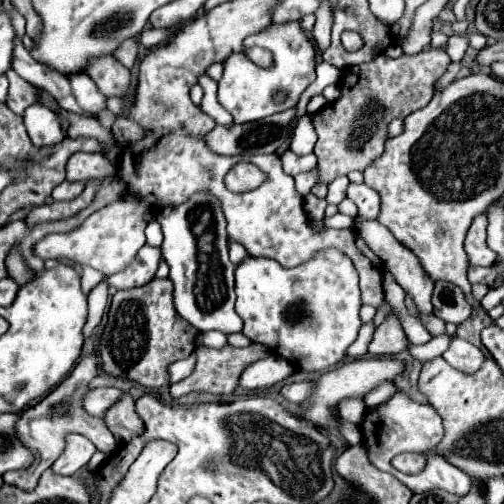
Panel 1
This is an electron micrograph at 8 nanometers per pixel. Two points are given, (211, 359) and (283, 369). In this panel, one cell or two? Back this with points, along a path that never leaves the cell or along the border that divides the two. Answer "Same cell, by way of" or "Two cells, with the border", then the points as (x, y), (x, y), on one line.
Two cells, with the border (239, 386), (239, 379), (242, 377), (243, 371), (251, 363), (258, 362), (258, 360), (269, 356), (269, 353)

